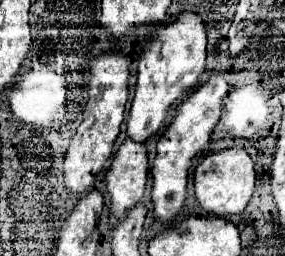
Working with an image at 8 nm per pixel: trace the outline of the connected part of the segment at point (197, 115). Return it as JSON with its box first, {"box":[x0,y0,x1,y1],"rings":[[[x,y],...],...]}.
{"box":[153,76,227,222],"rings":[[[211,76],[187,100],[183,100],[177,106],[175,118],[159,138],[157,158],[153,162],[153,206],[155,206],[155,218],[159,222],[173,220],[181,210],[187,190],[187,170],[191,168],[193,158],[207,148],[211,132],[219,122],[221,100],[225,94],[227,94],[227,82],[223,80],[223,76]]]}

